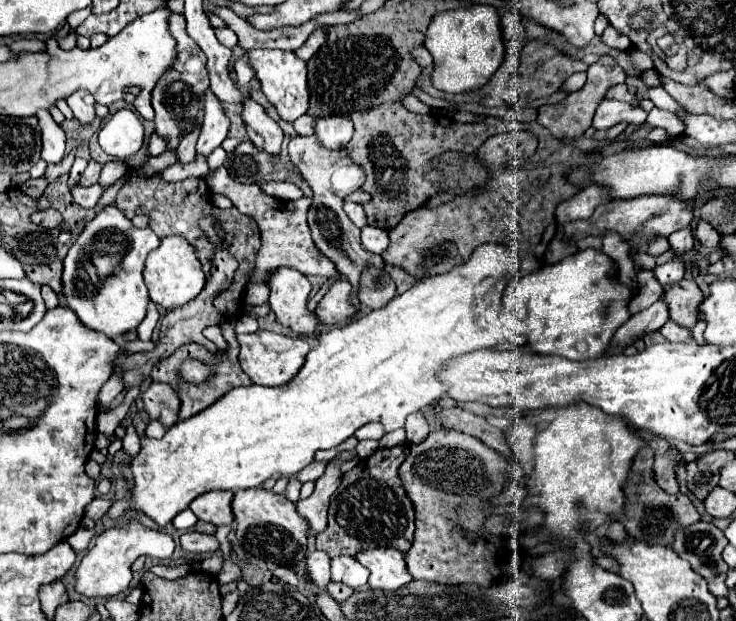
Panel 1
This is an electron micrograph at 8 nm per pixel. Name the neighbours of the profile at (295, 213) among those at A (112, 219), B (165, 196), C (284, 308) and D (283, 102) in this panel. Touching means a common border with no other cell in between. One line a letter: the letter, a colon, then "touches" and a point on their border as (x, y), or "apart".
A: apart
B: touches (208, 186)
C: touches (289, 267)
D: apart

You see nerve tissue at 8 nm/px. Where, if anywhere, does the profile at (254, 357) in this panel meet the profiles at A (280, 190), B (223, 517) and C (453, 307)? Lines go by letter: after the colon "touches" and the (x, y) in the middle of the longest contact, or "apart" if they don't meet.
A: apart
B: apart
C: touches (289, 380)

